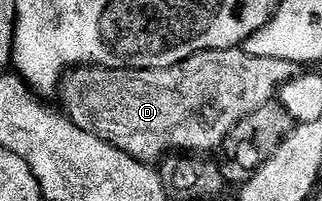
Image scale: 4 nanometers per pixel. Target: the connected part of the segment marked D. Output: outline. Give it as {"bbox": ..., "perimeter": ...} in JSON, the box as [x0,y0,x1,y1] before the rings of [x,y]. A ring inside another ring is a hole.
{"bbox":[62,47,297,165],"perimeter":[[[243,47],[199,52],[196,56],[186,58],[169,68],[97,68],[95,66],[85,66],[67,73],[62,84],[62,96],[64,92],[64,105],[62,105],[62,108],[68,119],[74,122],[74,126],[78,126],[87,132],[93,132],[98,138],[110,142],[118,150],[130,154],[135,160],[141,160],[144,164],[155,165],[163,160],[165,156],[170,156],[174,152],[215,153],[223,145],[224,139],[230,134],[230,130],[234,126],[238,126],[238,122],[242,122],[242,118],[254,114],[254,110],[258,110],[262,106],[273,103],[277,99],[281,85],[291,82],[297,75],[297,65],[278,58],[258,58],[254,54],[246,54]]]}

